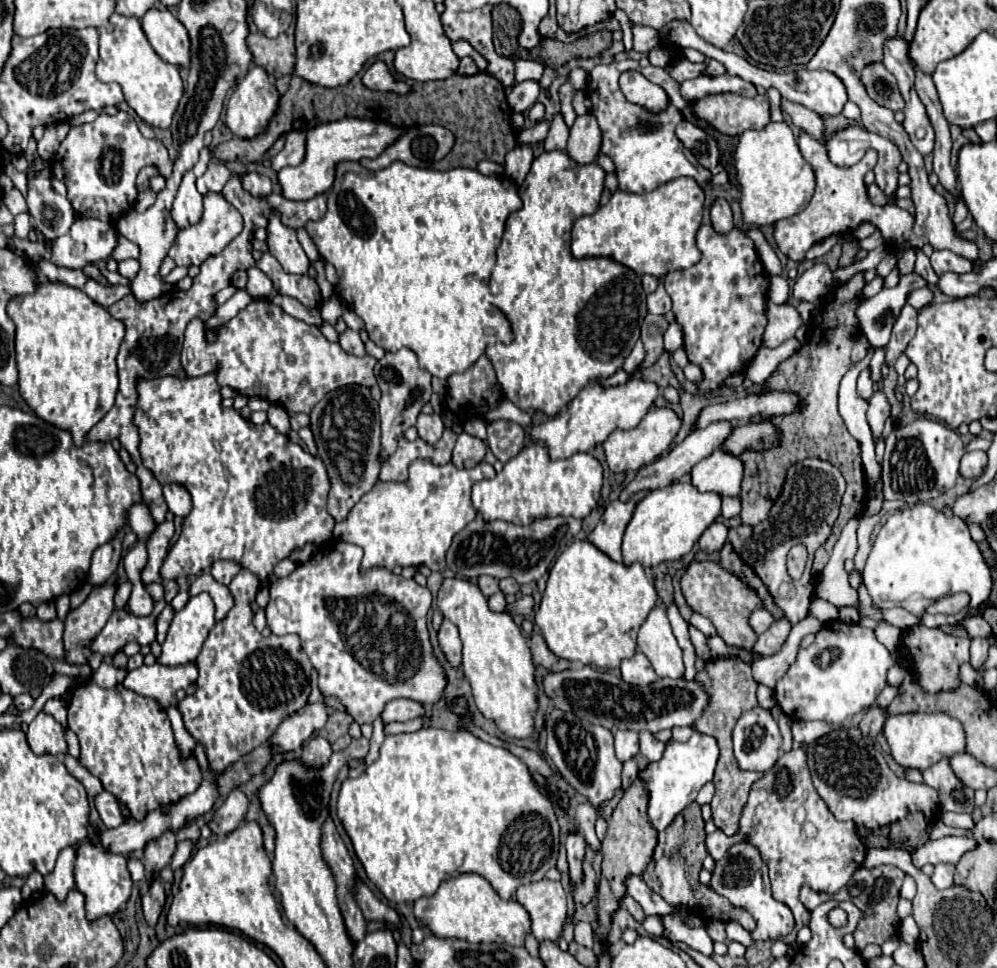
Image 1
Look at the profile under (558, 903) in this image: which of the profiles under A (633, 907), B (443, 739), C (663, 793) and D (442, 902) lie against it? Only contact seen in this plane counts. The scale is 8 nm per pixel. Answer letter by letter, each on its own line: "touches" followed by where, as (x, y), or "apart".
A: apart
B: touches (527, 883)
C: apart
D: touches (524, 910)

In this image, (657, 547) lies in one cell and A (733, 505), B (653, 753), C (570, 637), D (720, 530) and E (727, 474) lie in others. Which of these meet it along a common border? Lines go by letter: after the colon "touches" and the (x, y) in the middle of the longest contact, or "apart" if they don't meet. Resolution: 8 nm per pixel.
A: touches (720, 505)
B: apart
C: touches (636, 562)
D: touches (704, 530)
E: touches (704, 491)

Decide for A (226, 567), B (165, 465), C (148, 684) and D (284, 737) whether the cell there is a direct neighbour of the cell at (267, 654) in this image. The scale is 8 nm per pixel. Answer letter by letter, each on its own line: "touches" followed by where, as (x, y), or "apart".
A: touches (234, 576)
B: touches (254, 573)
C: touches (197, 672)
D: touches (285, 718)

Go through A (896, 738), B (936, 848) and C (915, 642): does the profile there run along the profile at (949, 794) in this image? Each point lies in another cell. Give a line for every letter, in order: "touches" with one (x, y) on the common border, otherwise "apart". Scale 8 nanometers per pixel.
A: touches (936, 762)
B: apart
C: apart

